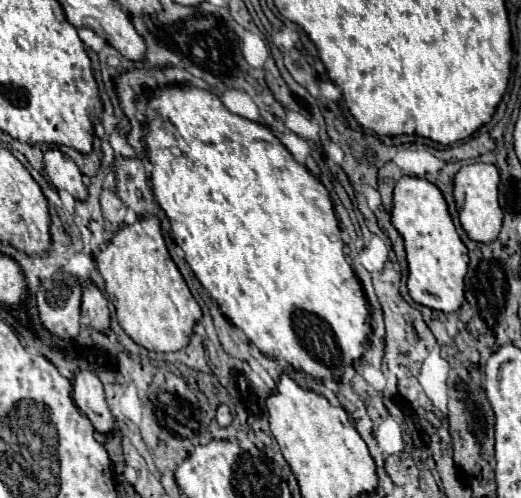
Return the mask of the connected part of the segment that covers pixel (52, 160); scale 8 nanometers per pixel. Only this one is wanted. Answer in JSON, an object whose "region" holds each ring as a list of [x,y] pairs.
{"region":[[[57,148],[45,152],[45,172],[57,190],[67,190],[75,200],[87,200],[87,186],[81,170]]]}

